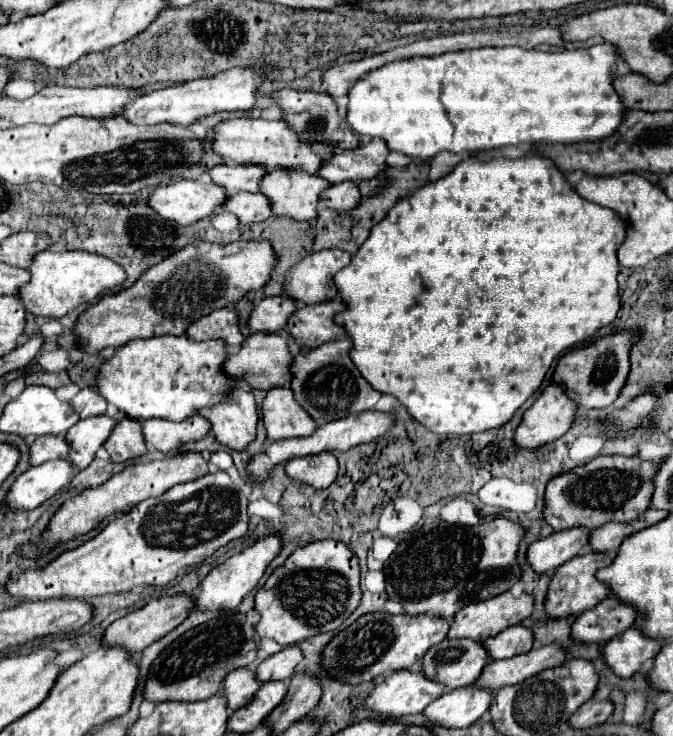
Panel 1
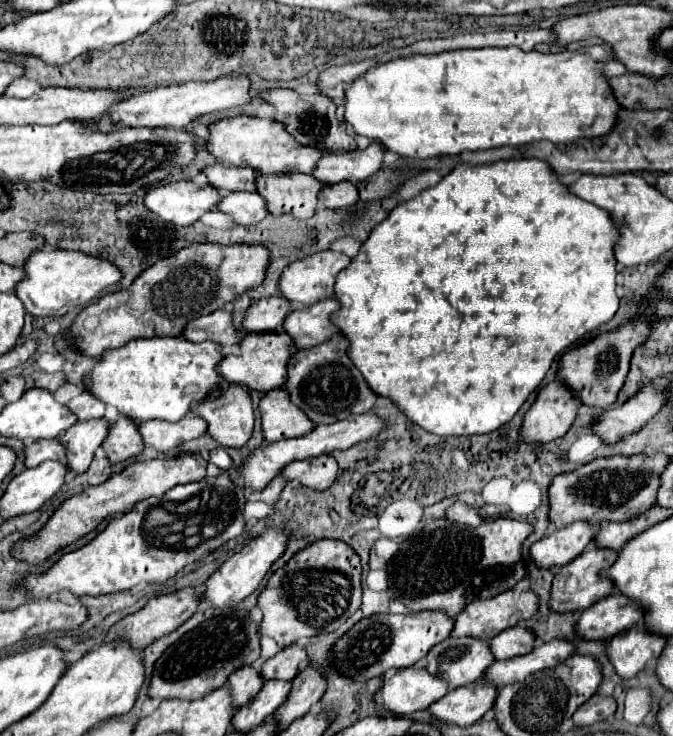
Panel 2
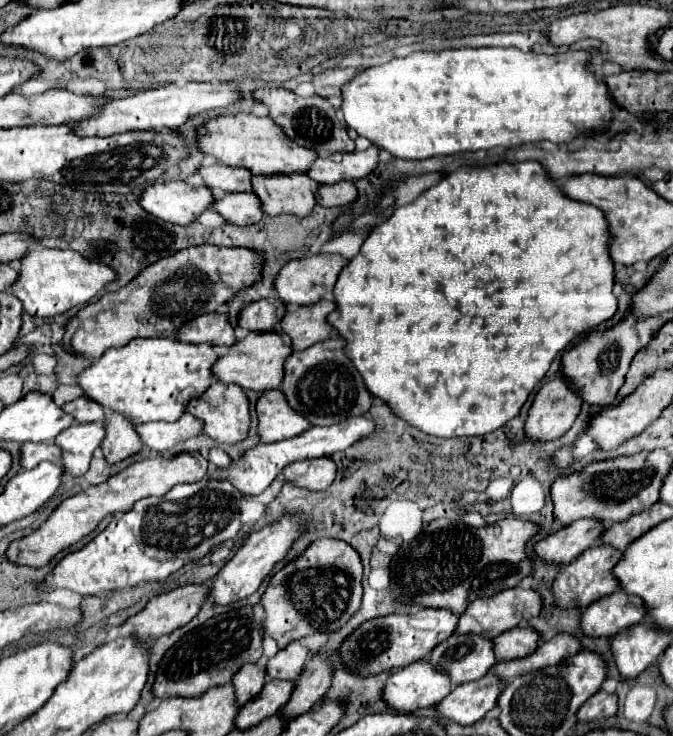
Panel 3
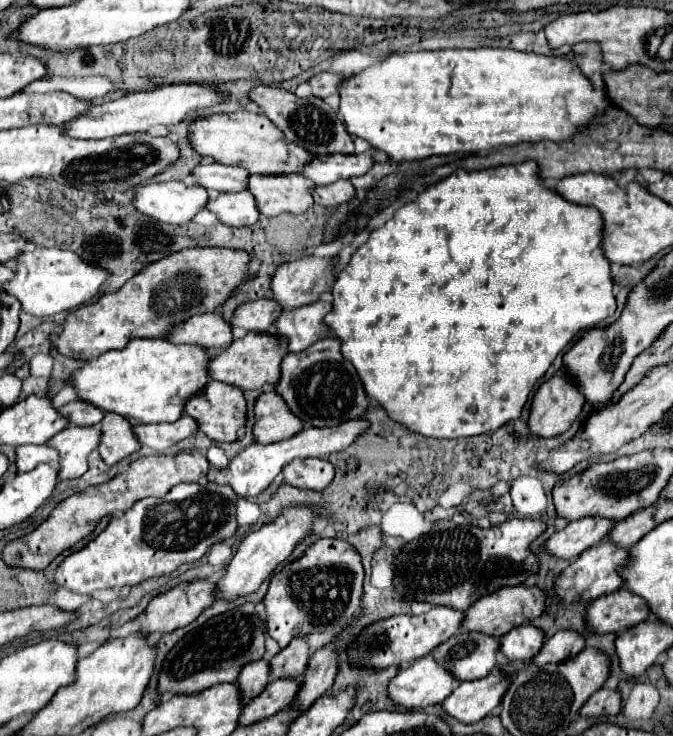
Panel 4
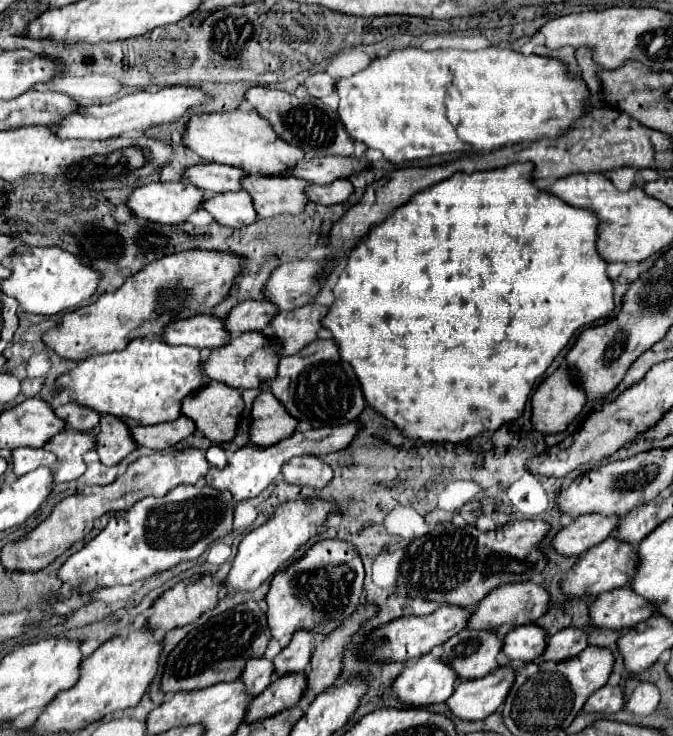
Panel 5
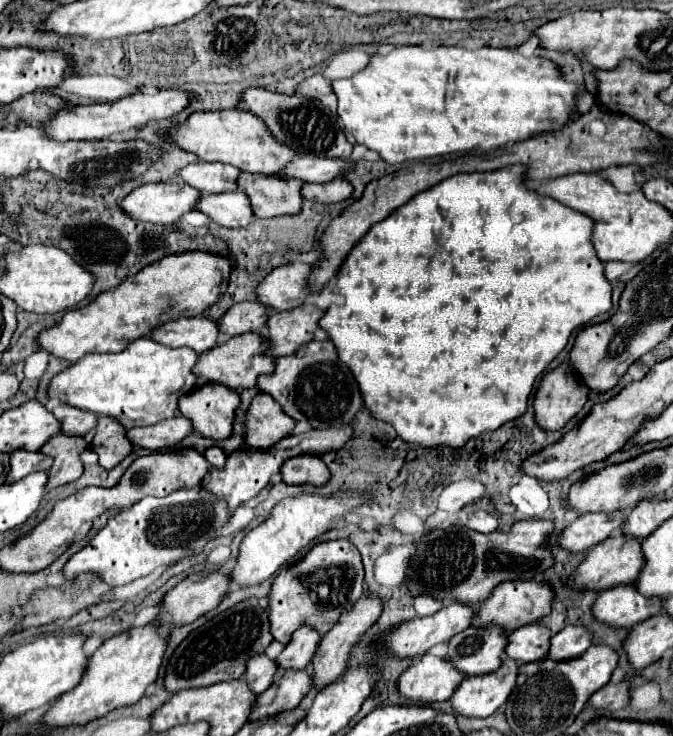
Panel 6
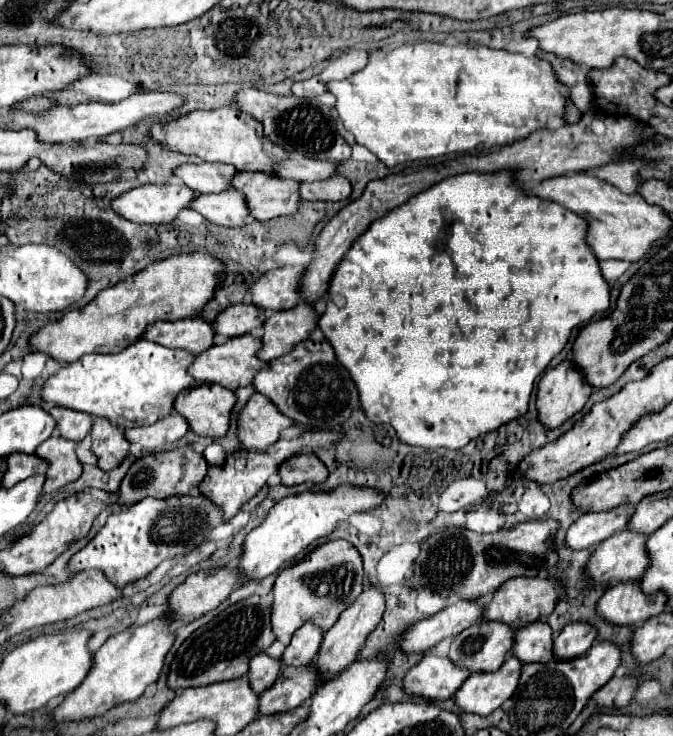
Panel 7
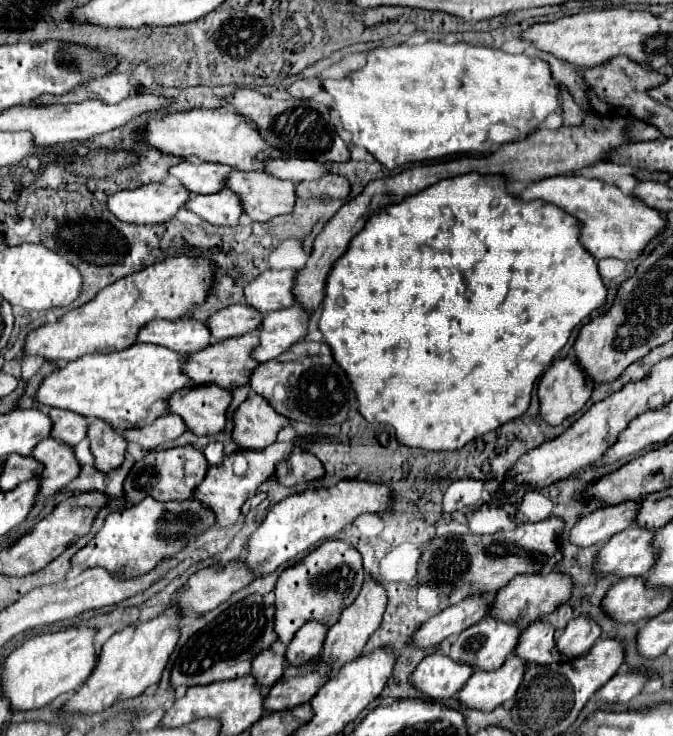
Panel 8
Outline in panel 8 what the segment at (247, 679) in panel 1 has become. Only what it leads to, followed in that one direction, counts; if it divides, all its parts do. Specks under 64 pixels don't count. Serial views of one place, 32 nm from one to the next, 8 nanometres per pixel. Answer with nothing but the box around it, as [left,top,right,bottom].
[252,648,288,686]

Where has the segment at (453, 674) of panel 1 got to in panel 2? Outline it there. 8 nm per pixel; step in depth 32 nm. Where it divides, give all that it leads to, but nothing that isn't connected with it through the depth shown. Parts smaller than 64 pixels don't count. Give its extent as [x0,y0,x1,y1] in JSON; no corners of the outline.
[426,636,494,690]

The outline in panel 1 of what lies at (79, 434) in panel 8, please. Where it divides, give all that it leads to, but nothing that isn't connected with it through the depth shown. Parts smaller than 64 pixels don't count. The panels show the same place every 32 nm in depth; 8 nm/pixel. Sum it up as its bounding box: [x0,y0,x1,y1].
[70,386,106,418]

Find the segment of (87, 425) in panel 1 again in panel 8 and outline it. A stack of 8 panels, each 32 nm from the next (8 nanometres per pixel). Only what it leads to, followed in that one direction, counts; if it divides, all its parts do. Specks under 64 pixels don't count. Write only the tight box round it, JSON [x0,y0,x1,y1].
[30,438,78,496]

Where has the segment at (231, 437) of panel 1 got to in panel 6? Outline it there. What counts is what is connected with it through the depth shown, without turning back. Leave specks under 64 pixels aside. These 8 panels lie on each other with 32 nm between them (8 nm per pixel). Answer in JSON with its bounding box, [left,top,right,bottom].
[178,384,240,440]

